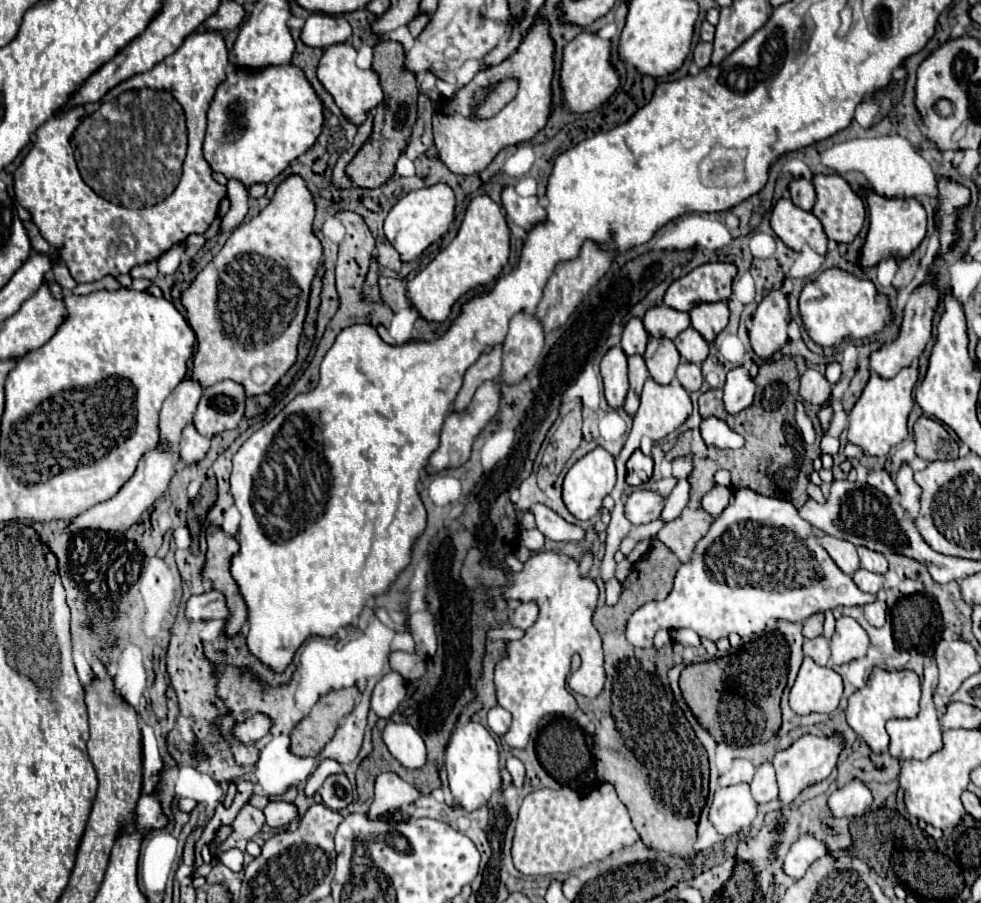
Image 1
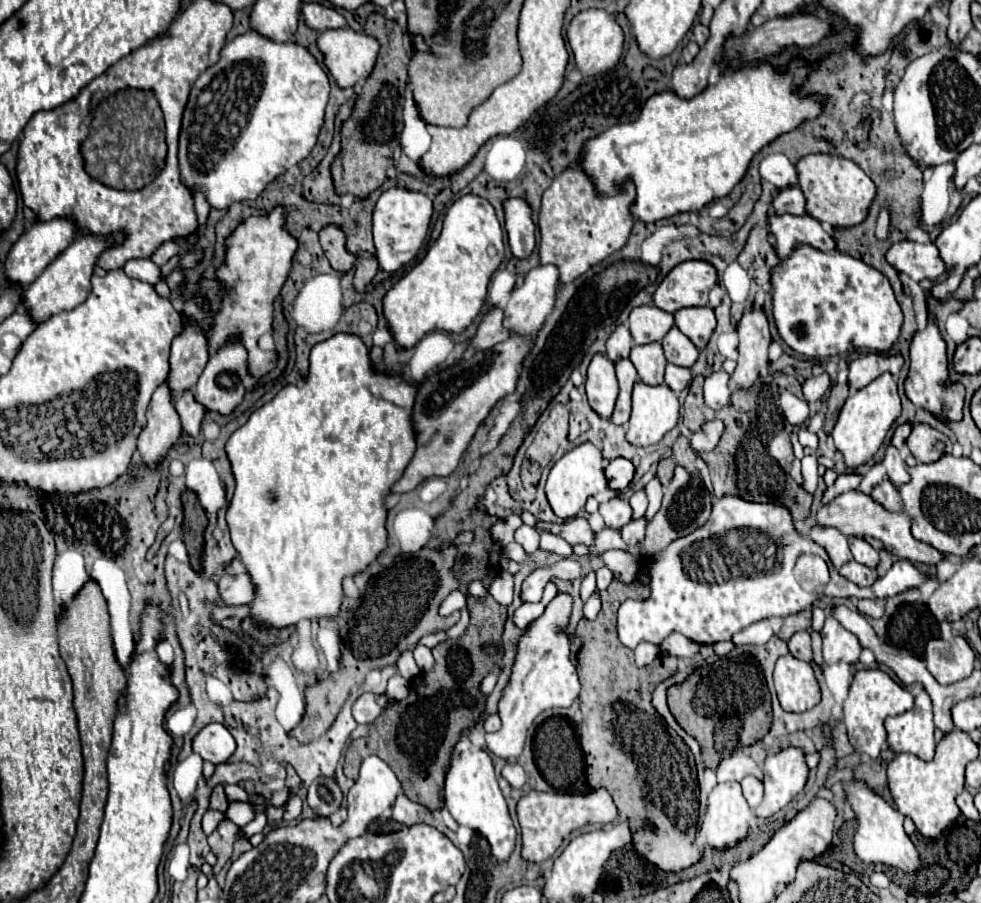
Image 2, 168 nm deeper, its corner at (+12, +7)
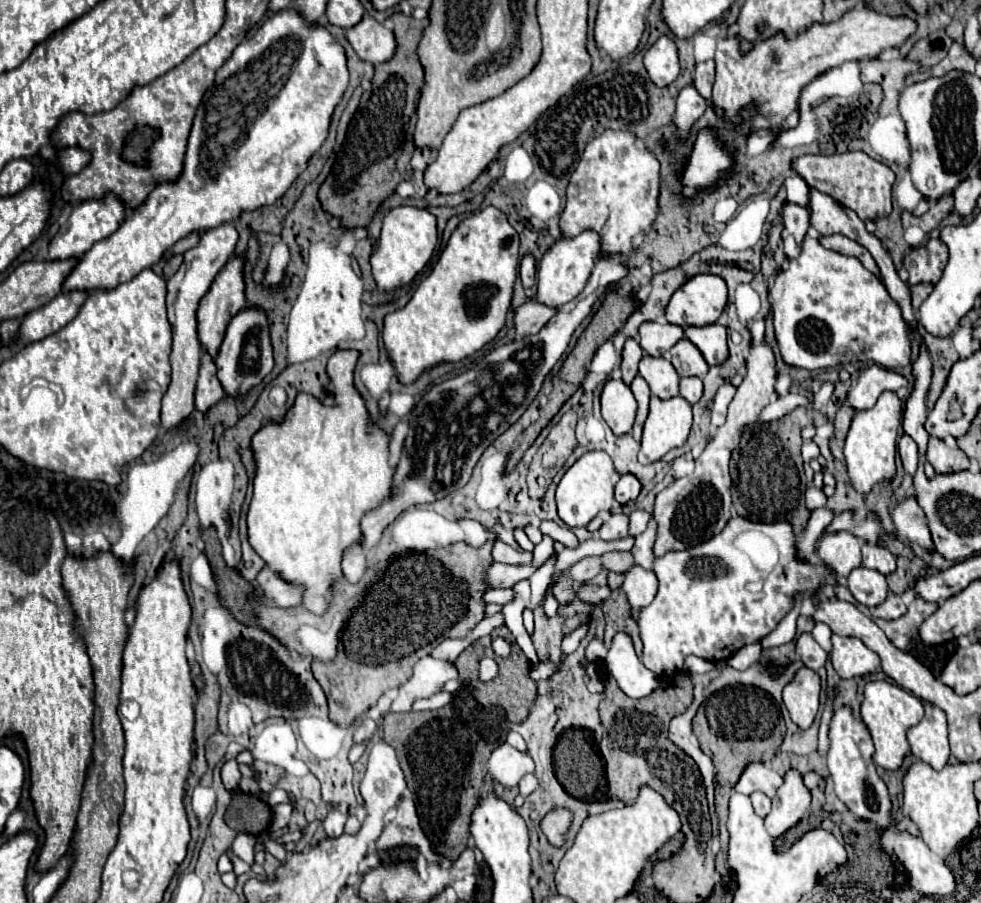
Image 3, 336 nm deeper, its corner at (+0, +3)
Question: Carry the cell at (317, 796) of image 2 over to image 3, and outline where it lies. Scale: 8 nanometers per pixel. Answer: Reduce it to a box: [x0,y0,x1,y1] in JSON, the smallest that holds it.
[323,807,347,837]

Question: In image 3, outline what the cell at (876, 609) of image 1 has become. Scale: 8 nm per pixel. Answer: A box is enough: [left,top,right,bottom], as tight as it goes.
[873,594,907,620]

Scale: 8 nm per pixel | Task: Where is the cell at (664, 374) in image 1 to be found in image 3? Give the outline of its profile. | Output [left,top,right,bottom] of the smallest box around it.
[639,355,679,399]

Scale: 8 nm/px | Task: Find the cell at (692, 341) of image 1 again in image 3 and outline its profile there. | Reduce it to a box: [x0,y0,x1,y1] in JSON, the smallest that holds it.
[667,339,709,377]

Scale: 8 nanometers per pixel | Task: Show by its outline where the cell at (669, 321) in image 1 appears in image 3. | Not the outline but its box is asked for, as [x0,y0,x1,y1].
[639,321,683,357]

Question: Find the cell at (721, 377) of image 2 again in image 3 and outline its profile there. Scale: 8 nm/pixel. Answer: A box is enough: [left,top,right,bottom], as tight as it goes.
[711,385,735,427]

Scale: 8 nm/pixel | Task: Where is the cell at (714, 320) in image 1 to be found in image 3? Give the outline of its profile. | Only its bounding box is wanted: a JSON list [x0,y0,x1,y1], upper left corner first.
[685,325,729,365]

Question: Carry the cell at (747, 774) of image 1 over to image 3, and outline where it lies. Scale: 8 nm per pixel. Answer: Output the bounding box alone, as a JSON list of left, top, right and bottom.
[735,763,783,797]

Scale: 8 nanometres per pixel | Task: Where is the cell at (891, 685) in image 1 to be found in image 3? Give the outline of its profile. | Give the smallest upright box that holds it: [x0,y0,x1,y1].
[861,681,923,771]

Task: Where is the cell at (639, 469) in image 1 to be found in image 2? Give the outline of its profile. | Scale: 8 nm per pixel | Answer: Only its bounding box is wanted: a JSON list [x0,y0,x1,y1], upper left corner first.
[605,457,635,491]

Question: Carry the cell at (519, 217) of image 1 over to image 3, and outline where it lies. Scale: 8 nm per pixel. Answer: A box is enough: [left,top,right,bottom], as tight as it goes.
[519,255,535,289]

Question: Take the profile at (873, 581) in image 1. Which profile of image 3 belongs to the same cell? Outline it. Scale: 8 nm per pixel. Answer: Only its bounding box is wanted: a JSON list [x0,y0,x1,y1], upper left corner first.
[847,567,889,607]

